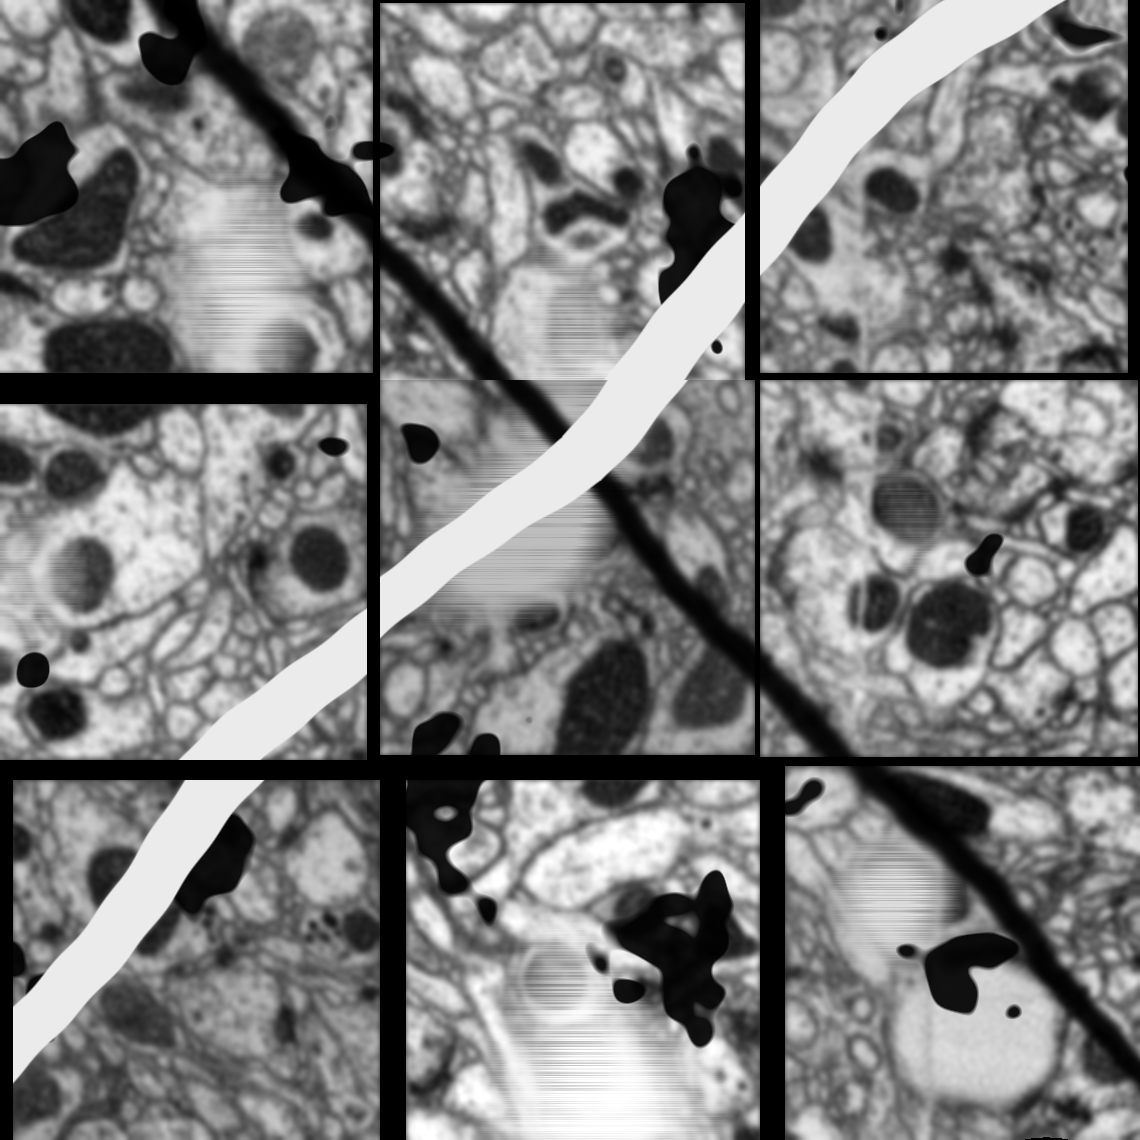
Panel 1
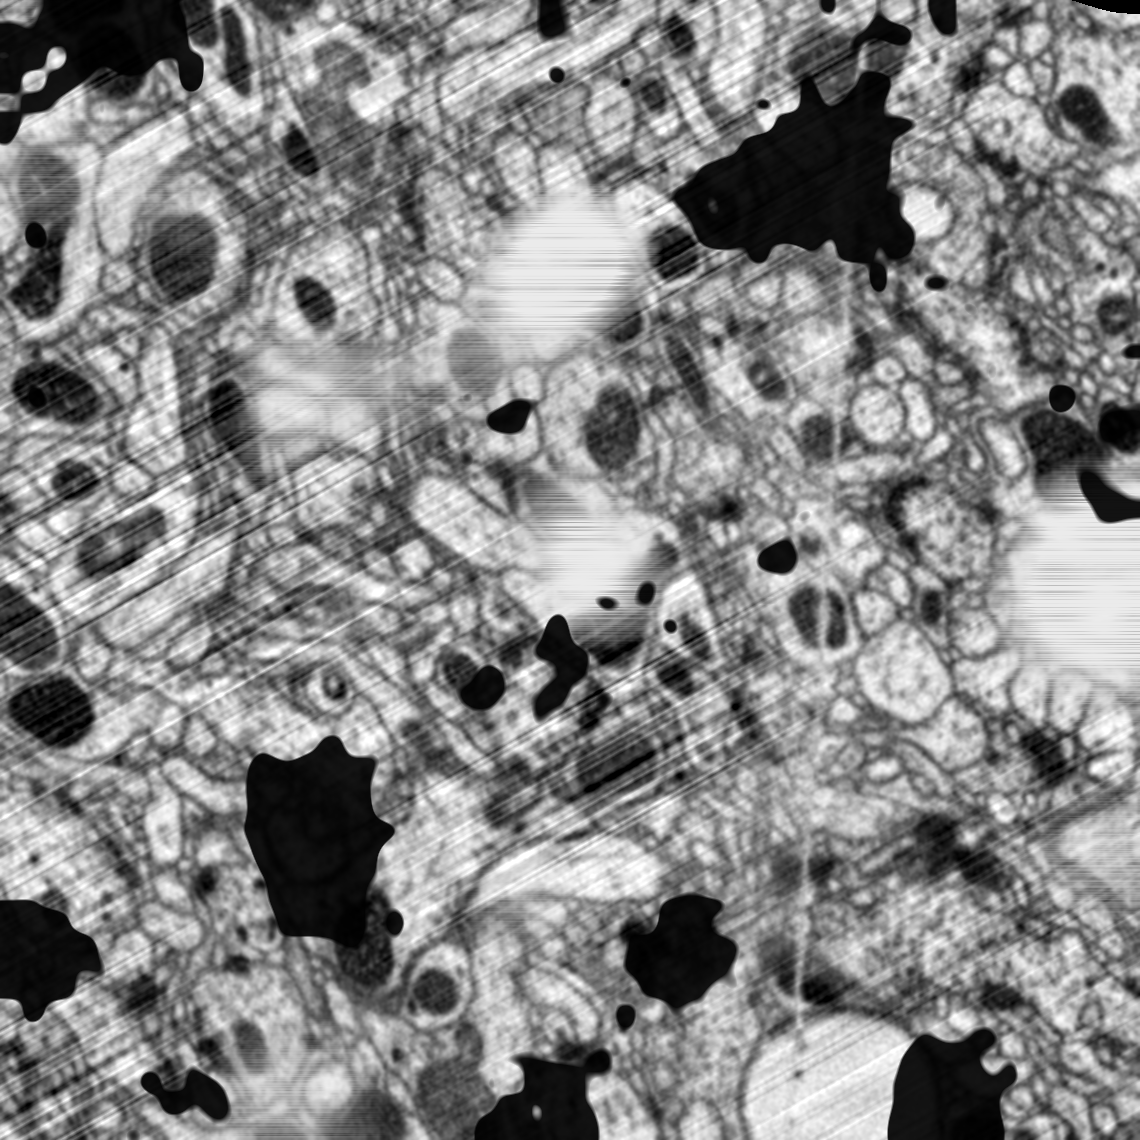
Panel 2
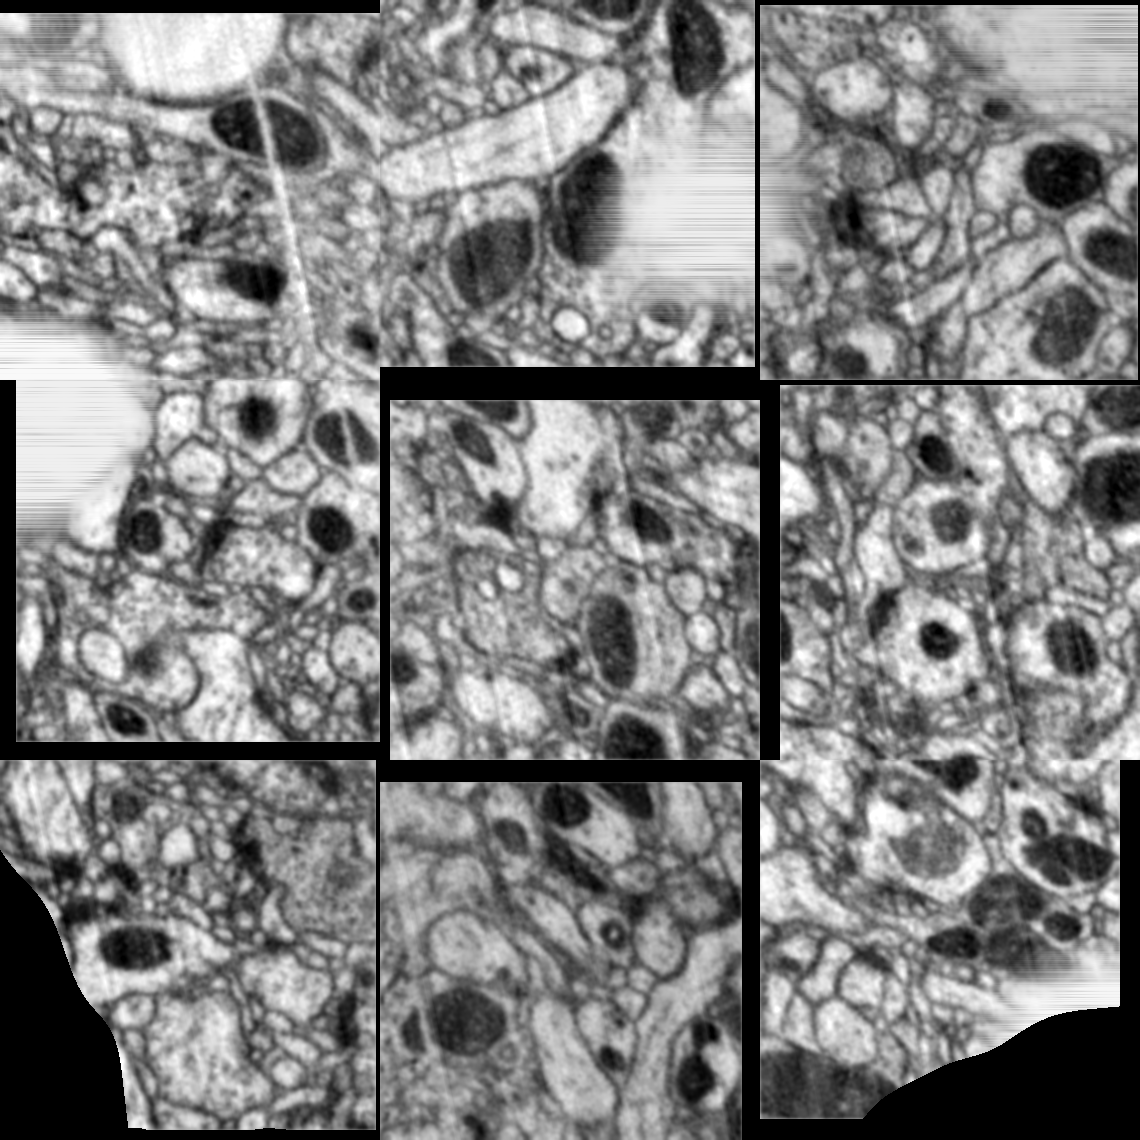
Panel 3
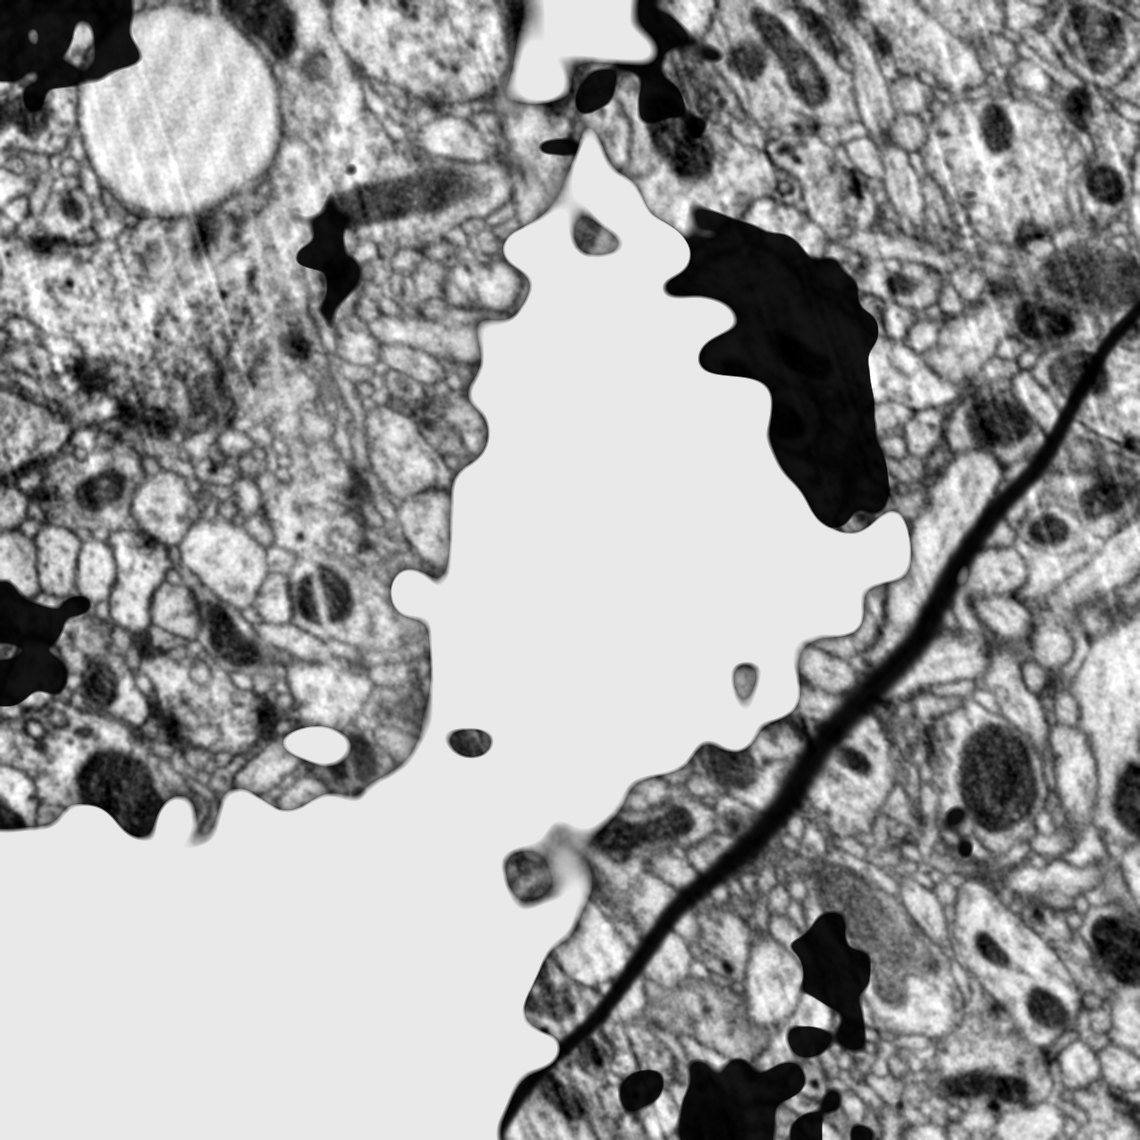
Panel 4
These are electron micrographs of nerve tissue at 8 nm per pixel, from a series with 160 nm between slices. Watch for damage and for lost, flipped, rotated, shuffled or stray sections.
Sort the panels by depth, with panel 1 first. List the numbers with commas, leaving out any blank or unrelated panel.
1, 3, 2, 4

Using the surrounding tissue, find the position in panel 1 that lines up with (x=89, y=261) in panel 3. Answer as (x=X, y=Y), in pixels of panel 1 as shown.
(x=1081, y=841)

